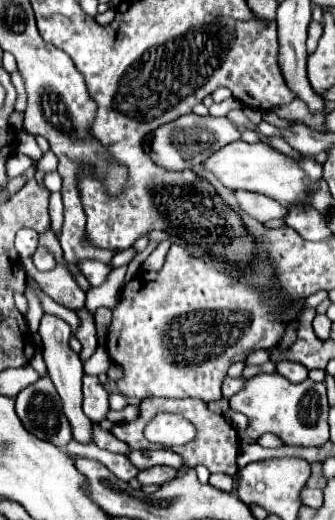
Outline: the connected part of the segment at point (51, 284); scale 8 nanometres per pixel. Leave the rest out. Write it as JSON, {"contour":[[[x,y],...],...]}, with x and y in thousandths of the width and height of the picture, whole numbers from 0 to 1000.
{"contour":[[[96,498],[84,502],[66,502],[72,517],[78,517],[78,529],[107,537],[119,556],[155,571],[167,583],[179,583],[185,590],[197,594],[215,594],[215,598],[233,598],[239,590],[251,590],[257,577],[257,563],[233,552],[215,525],[191,513],[191,510],[167,510],[155,521],[143,525],[119,525]]]}

